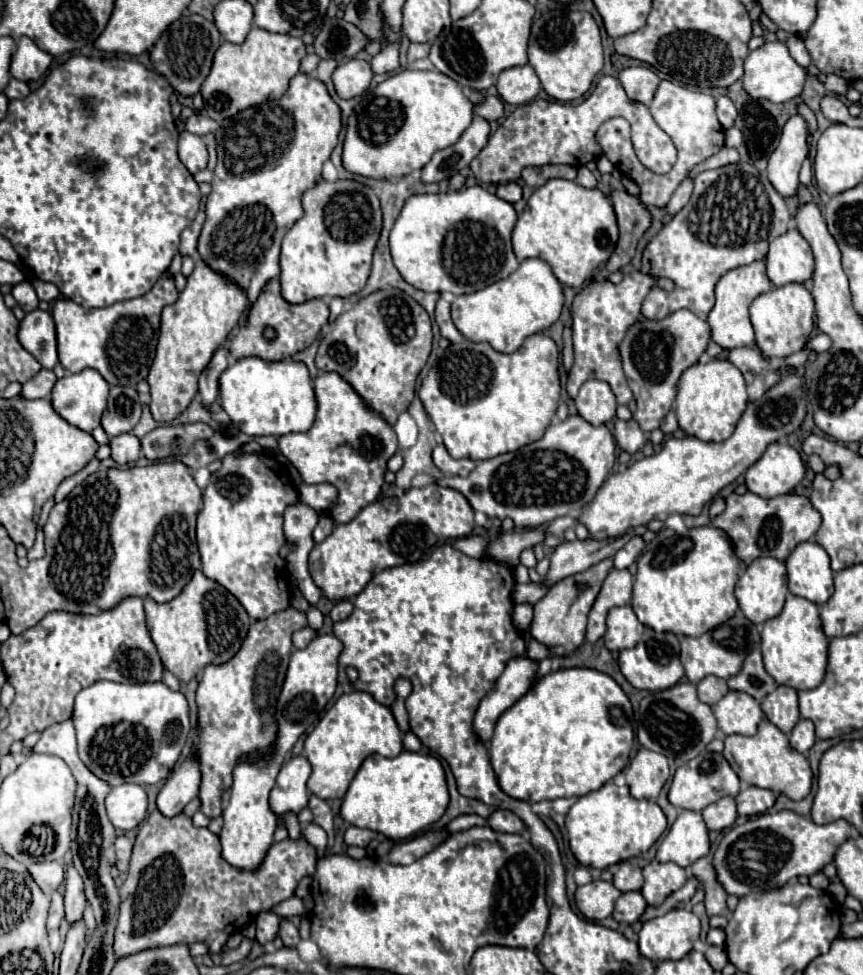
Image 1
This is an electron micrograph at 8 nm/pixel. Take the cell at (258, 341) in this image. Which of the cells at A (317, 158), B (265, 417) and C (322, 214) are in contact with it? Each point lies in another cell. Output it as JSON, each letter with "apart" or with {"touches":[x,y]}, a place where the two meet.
{"A":{"touches":[263,287]},"B":{"touches":[264,359]},"C":{"touches":[295,303]}}

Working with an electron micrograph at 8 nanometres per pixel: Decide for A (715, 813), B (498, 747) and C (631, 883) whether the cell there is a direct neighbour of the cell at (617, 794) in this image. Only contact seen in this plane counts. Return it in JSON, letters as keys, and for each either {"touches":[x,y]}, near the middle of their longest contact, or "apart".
{"A":"apart","B":{"touches":[598,788]},"C":{"touches":[624,860]}}

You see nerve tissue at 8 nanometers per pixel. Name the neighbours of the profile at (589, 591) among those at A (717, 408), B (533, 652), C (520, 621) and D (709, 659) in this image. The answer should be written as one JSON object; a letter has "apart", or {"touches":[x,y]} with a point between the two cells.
{"A":"apart","B":{"touches":[541,643]},"C":{"touches":[531,619]},"D":"apart"}

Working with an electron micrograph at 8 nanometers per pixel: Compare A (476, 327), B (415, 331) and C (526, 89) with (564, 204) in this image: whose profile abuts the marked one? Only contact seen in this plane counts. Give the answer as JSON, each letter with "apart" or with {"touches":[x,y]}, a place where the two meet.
{"A":{"touches":[549,266]},"B":"apart","C":"apart"}

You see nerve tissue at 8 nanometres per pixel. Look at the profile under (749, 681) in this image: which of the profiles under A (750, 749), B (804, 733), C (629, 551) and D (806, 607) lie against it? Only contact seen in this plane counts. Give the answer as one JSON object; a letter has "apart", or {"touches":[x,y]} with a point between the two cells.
{"A":"apart","B":"apart","C":"apart","D":{"touches":[765,667]}}

